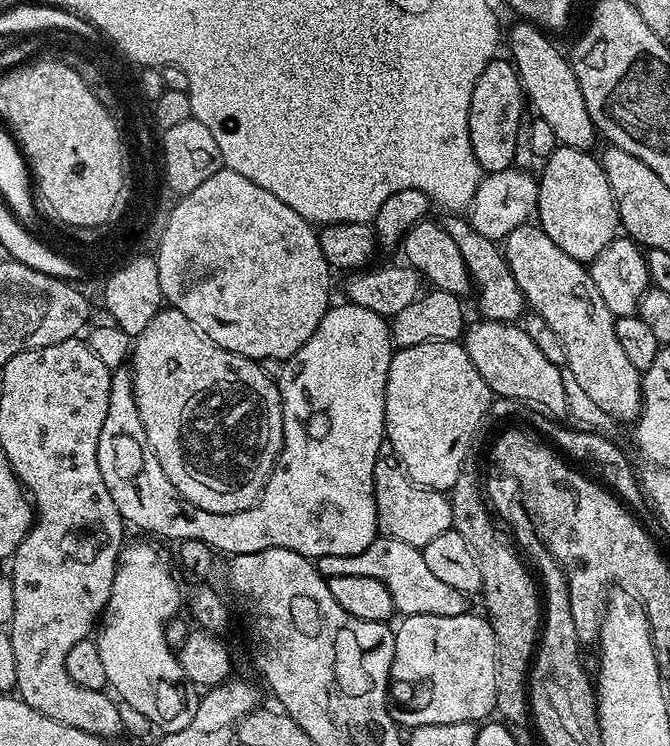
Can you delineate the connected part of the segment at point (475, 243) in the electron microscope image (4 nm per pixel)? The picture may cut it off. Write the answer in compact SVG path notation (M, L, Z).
M463 215L445 216L448 217L443 217L442 223L446 234L454 238L454 246L458 246L458 254L462 254L462 262L466 262L468 275L474 281L474 297L476 296L476 304L480 307L479 315L486 320L519 321L525 315L526 301L518 282L514 282L514 274L501 245L490 238L482 238L482 234L478 234L478 230L474 230Z

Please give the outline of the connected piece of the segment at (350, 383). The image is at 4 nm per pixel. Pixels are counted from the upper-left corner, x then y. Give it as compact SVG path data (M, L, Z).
M341 302L340 305L329 307L328 313L318 322L314 334L306 338L306 342L293 356L284 361L284 369L278 381L280 386L280 401L282 402L282 418L284 419L284 446L280 450L280 456L272 464L272 473L268 476L266 486L262 490L260 500L254 506L250 506L241 512L234 514L214 514L186 502L178 490L166 478L162 465L150 450L150 442L146 438L146 429L142 426L142 418L138 418L138 404L134 402L134 386L132 385L132 373L127 367L121 366L112 373L110 382L110 406L106 406L106 422L102 422L102 434L98 434L98 470L102 470L102 482L106 482L106 490L110 490L110 498L114 498L114 506L118 506L118 514L124 519L125 525L137 528L140 532L153 532L164 540L201 540L216 554L225 552L225 557L233 558L238 555L254 554L256 551L268 550L270 547L285 547L286 550L296 551L300 555L309 558L322 556L349 556L350 554L362 554L366 546L376 539L378 529L376 527L376 499L374 498L374 462L380 453L381 444L385 443L384 435L384 399L386 398L386 378L390 370L390 362L394 345L392 342L392 329L385 317L374 314L374 310L366 310L366 306L358 306Z

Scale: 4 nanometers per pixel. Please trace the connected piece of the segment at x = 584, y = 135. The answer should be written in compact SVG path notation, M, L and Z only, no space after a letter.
M516 22L512 28L512 33L508 36L508 48L510 59L516 66L516 72L520 75L520 85L524 87L524 95L527 103L536 111L535 115L542 122L546 122L554 130L554 138L557 145L574 150L589 151L592 143L598 140L596 125L592 123L590 114L586 110L586 98L582 98L582 86L578 86L578 78L574 74L569 57L564 56L548 41L549 33L541 30L531 22Z

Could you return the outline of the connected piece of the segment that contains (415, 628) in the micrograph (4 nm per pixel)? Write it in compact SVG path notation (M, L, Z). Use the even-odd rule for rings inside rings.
M469 610L458 614L454 618L442 618L441 616L435 616L434 614L422 614L421 616L406 616L399 622L400 625L395 625L394 631L396 634L396 645L394 646L394 662L392 663L392 669L390 670L390 683L388 686L388 712L396 721L397 725L403 726L408 729L414 729L418 726L426 726L427 724L449 724L450 722L484 722L489 719L488 715L493 715L496 706L496 639L494 638L494 630L490 626L487 615L479 614L475 616L475 611Z

